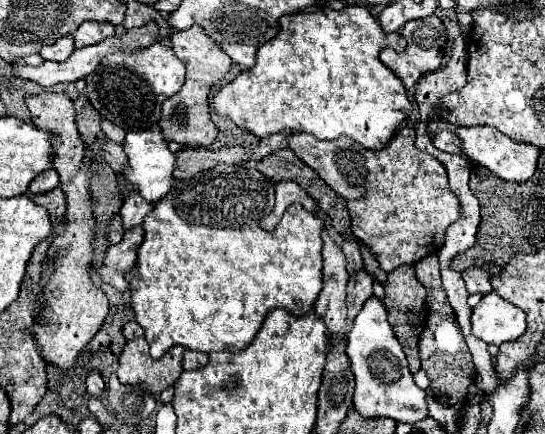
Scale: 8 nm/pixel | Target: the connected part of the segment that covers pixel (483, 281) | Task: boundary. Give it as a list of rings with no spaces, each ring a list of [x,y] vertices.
[[[467,269],[461,273],[463,281],[467,283],[467,291],[469,293],[489,293],[491,291],[491,283],[489,283],[489,273],[483,269]]]

